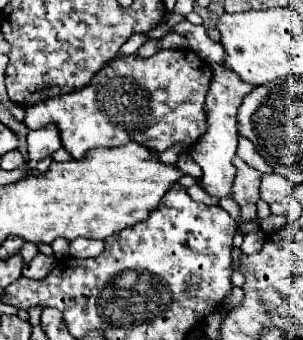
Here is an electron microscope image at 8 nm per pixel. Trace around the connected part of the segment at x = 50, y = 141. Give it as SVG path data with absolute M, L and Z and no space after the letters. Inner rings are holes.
M48 123L46 127L40 127L40 129L30 129L28 137L26 137L26 143L28 143L28 163L32 167L36 167L36 163L42 157L48 157L56 149L62 147L60 131L54 123Z

